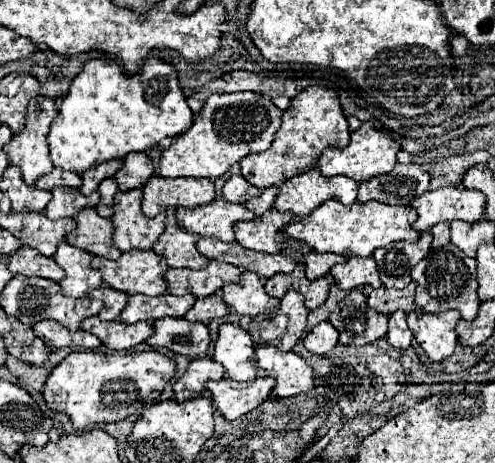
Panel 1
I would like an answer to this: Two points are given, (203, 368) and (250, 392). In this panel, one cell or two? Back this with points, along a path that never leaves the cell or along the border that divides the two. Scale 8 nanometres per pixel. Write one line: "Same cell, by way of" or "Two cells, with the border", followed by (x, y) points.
Two cells, with the border (208, 393), (208, 390), (206, 389), (207, 382), (210, 382), (211, 380), (220, 381), (220, 379), (226, 377)

